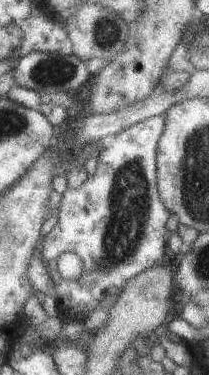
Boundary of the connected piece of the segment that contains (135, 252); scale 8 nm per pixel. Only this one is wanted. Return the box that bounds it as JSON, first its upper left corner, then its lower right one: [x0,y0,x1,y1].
[40,115,170,322]

